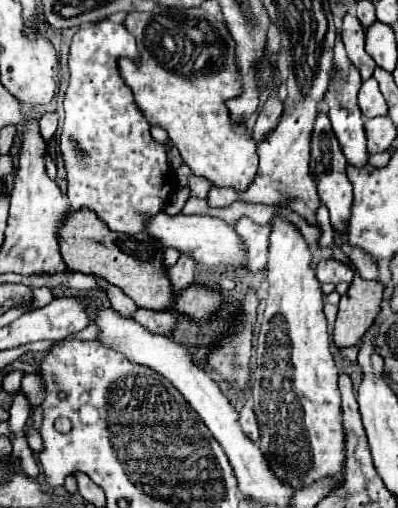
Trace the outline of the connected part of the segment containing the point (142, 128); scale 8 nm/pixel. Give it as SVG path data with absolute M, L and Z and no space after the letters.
M105 18L95 22L91 28L79 28L79 32L73 36L69 52L71 80L63 102L65 120L59 148L67 170L67 198L71 208L93 210L99 216L99 220L105 222L107 228L111 228L111 232L135 234L145 228L145 218L151 218L163 210L169 194L175 190L175 184L167 182L171 170L167 162L167 150L173 144L159 144L151 138L149 122L135 104L131 88L123 82L119 74L119 58L139 60L135 38L127 32L123 24L115 24Z

